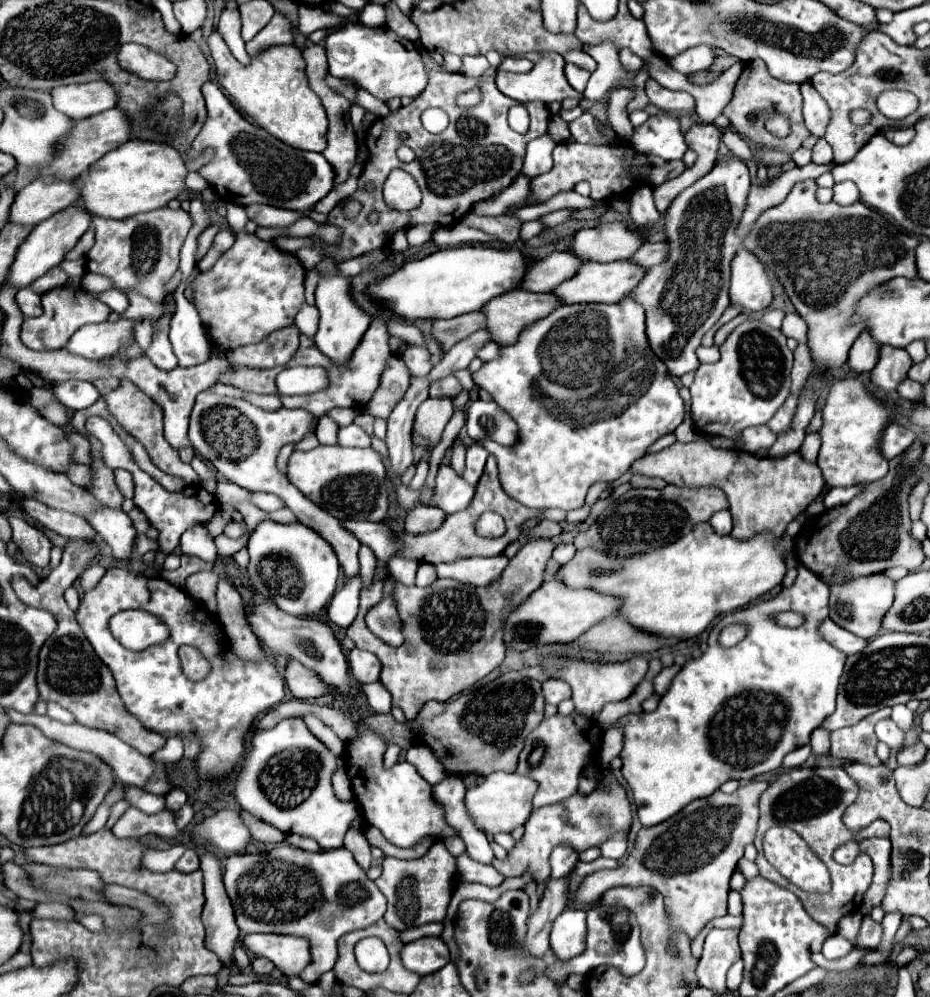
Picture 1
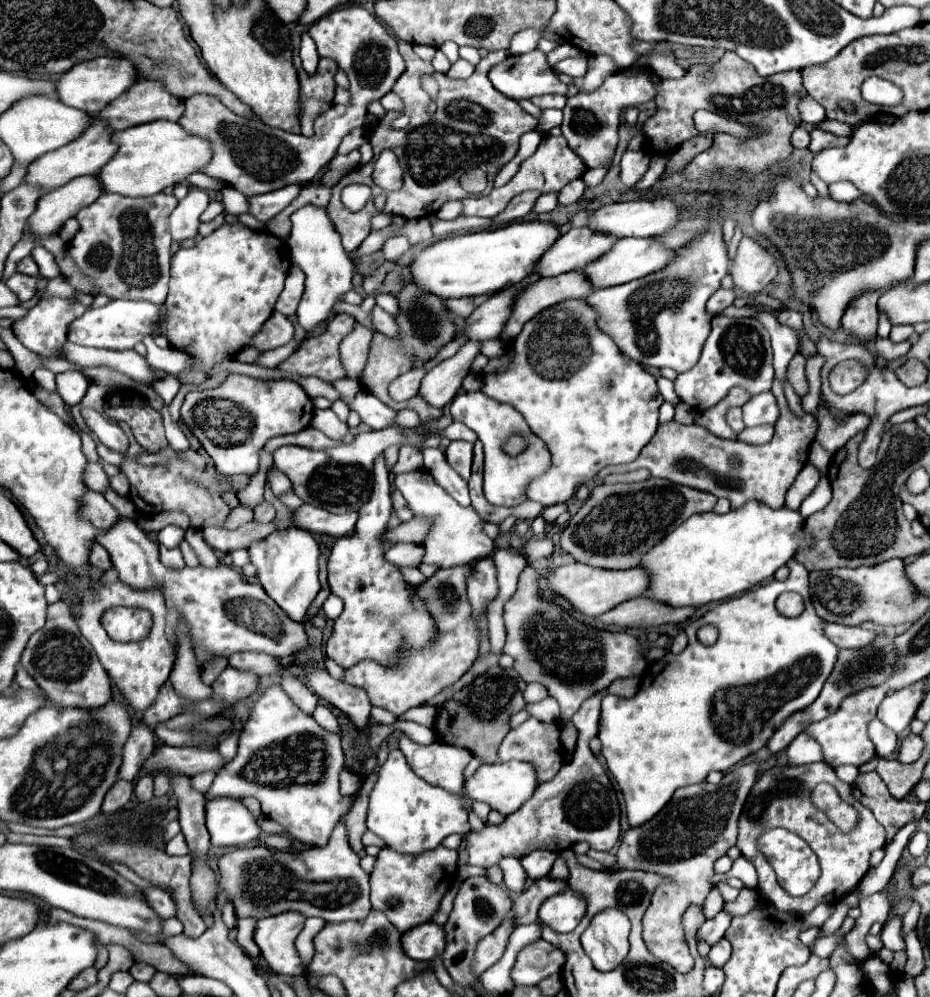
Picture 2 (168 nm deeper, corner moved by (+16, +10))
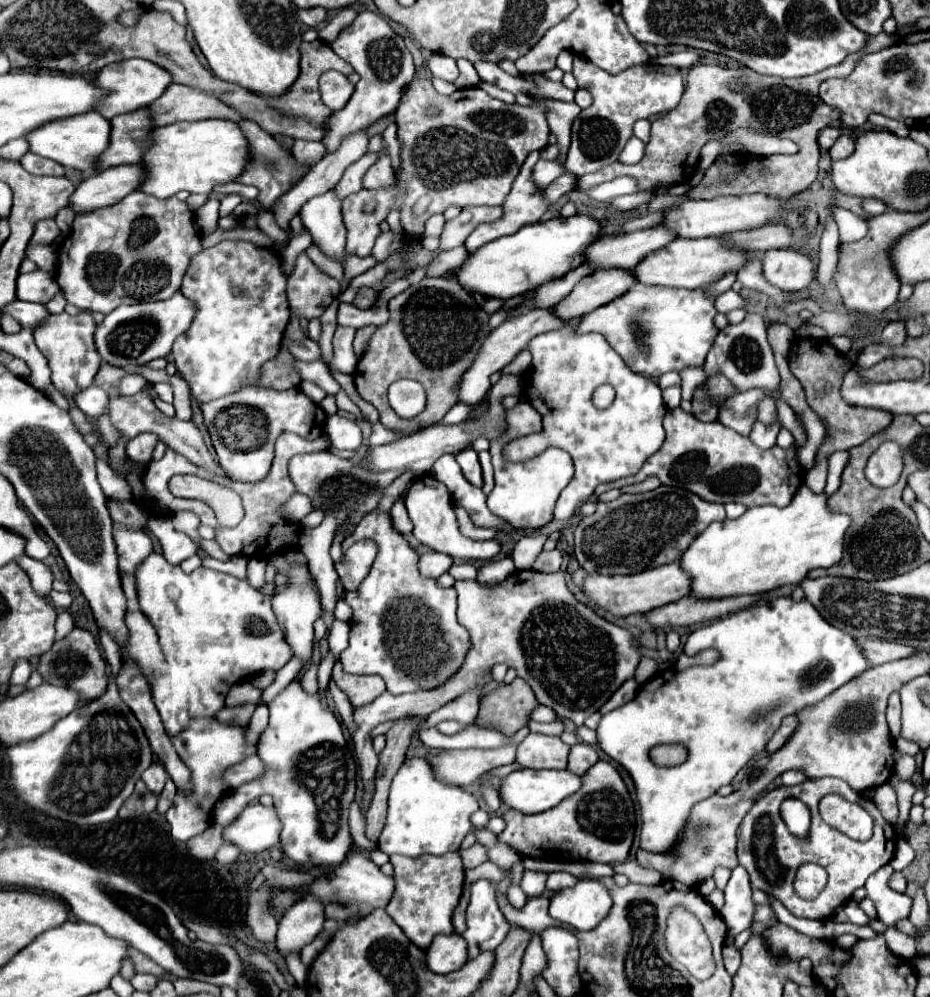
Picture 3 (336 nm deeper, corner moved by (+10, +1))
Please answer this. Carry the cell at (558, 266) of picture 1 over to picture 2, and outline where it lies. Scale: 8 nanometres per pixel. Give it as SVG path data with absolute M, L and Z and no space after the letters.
M586 227L570 229L566 235L560 235L548 253L536 261L532 275L554 277L584 267L586 263L604 255L614 241L616 237L600 237L600 233L592 233Z

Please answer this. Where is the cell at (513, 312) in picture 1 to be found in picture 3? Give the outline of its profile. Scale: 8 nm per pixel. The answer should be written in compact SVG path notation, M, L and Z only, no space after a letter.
M610 268L598 270L590 278L582 280L562 302L554 306L562 318L576 318L578 314L588 314L606 302L612 302L626 294L638 280L634 278L632 270Z

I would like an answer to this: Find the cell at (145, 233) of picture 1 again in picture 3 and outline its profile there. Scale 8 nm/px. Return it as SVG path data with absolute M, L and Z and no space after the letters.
M144 192L128 194L114 206L80 212L72 234L58 248L56 280L68 304L110 314L120 304L156 302L180 290L192 256L202 252L194 214L176 196L160 200Z

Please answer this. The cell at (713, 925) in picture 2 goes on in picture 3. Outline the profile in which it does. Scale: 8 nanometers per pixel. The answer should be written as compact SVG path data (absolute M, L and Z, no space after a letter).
M736 866L732 870L732 876L728 880L724 894L726 894L726 904L720 910L720 914L728 926L728 936L734 938L738 932L752 926L754 910L756 910L756 904L752 900L750 880L742 866Z

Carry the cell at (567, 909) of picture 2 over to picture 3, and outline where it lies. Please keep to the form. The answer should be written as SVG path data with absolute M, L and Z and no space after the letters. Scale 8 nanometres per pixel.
M578 880L576 886L560 890L550 900L550 916L576 928L590 930L598 926L612 908L612 898L600 880Z

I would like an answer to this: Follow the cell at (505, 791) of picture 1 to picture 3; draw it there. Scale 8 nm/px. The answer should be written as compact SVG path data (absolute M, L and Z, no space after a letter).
M516 770L512 774L508 774L506 778L502 778L502 786L500 786L500 798L506 806L520 810L524 814L538 814L544 812L548 808L558 806L564 798L572 796L574 792L578 792L582 786L582 776L570 772L570 770Z

